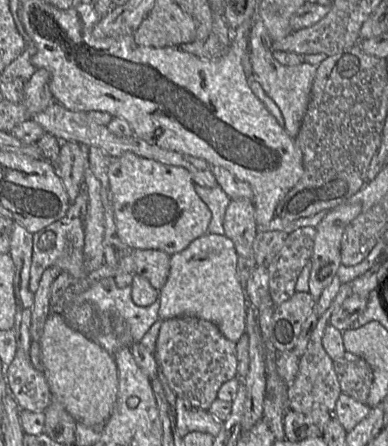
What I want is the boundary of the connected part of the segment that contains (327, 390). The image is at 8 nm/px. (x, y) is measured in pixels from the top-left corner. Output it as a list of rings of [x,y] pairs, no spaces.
[[[342,284],[340,291],[330,307],[323,313],[317,322],[305,353],[299,358],[298,373],[288,389],[288,406],[296,412],[308,413],[314,408],[320,408],[333,414],[336,402],[342,394],[339,380],[334,369],[334,360],[325,351],[322,338],[324,331],[329,324],[329,319],[333,312],[352,295],[351,284]]]

